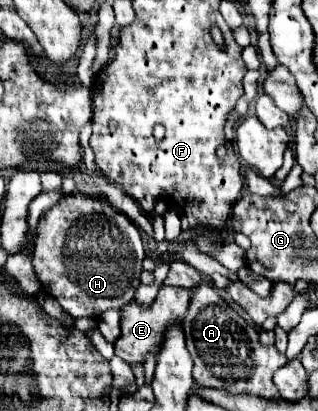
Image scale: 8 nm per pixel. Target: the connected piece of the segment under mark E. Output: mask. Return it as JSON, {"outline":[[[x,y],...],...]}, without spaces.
{"outline":[[[161,285],[159,295],[155,303],[149,309],[139,307],[135,301],[127,305],[125,311],[121,311],[121,337],[115,341],[115,355],[119,355],[125,363],[143,363],[145,353],[159,351],[159,343],[163,343],[163,333],[167,331],[167,325],[179,317],[183,319],[187,315],[187,305],[189,305],[191,291],[183,287],[169,287]]]}

